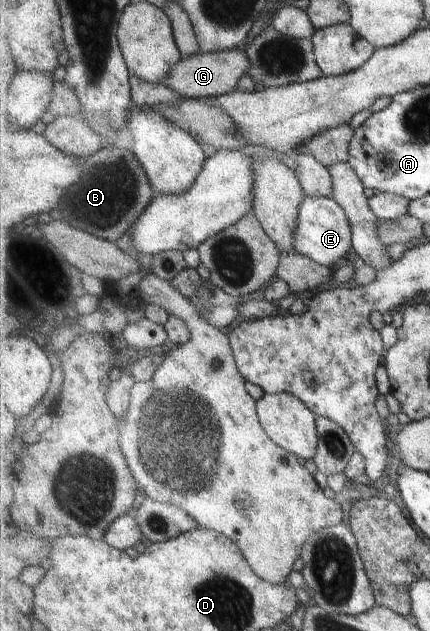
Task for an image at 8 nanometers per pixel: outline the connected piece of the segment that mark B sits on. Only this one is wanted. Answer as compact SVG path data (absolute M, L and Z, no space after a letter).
M105 147L83 161L82 176L62 197L63 217L77 229L115 242L127 234L146 211L156 193L146 169L131 148Z

